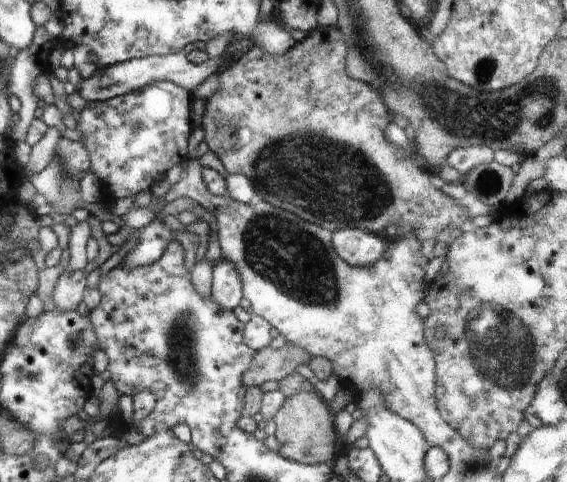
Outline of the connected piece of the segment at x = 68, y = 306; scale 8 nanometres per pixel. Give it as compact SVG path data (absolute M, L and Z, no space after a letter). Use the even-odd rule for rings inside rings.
M84 267L75 270L63 270L55 282L53 299L59 310L75 310L81 301L87 288L88 272Z

